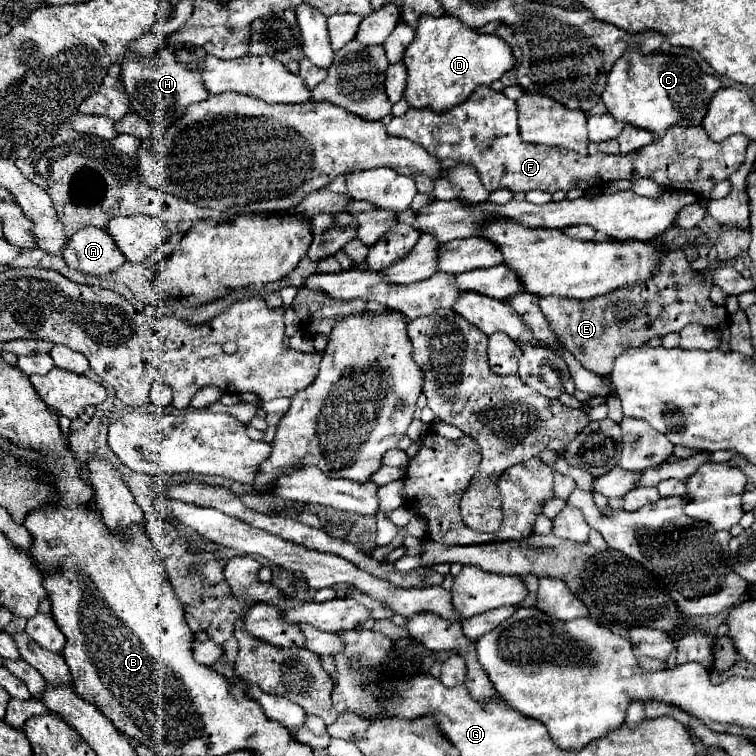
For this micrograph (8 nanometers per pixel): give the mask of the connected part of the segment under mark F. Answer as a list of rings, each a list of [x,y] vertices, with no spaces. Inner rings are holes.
[[[478,88],[464,100],[462,104],[446,110],[446,112],[434,112],[428,108],[410,108],[404,116],[392,118],[392,122],[386,126],[390,136],[406,138],[416,144],[420,144],[428,154],[438,158],[440,168],[448,170],[456,166],[458,162],[468,162],[476,168],[482,184],[486,190],[498,190],[498,188],[508,188],[510,192],[530,192],[530,190],[544,190],[544,192],[556,192],[556,190],[574,190],[574,188],[600,188],[612,180],[638,180],[638,178],[652,178],[666,190],[688,190],[696,192],[696,196],[710,200],[710,192],[718,182],[728,180],[742,164],[746,158],[746,146],[748,140],[744,136],[734,134],[724,142],[714,142],[704,128],[688,128],[688,126],[676,126],[668,128],[668,132],[648,144],[648,148],[640,148],[636,152],[628,154],[588,154],[588,156],[578,156],[572,150],[566,148],[556,148],[556,146],[538,146],[538,144],[528,144],[520,140],[518,115],[514,100],[506,98],[502,92],[496,92],[492,88]]]

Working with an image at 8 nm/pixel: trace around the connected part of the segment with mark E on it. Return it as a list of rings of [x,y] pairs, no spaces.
[[[670,250],[662,262],[662,270],[650,280],[634,286],[624,286],[608,296],[598,296],[592,300],[564,300],[548,296],[540,300],[540,310],[544,312],[552,332],[560,336],[560,342],[570,350],[576,360],[590,372],[610,374],[610,364],[628,348],[644,346],[654,336],[664,336],[668,332],[680,332],[686,324],[704,326],[728,326],[726,308],[710,300],[712,280],[696,272],[688,258],[680,250]]]

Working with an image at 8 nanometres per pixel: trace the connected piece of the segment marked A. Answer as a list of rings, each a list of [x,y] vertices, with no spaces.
[[[82,228],[64,246],[64,260],[70,268],[82,270],[84,274],[104,276],[124,264],[124,256],[114,246],[116,242],[104,228]]]

